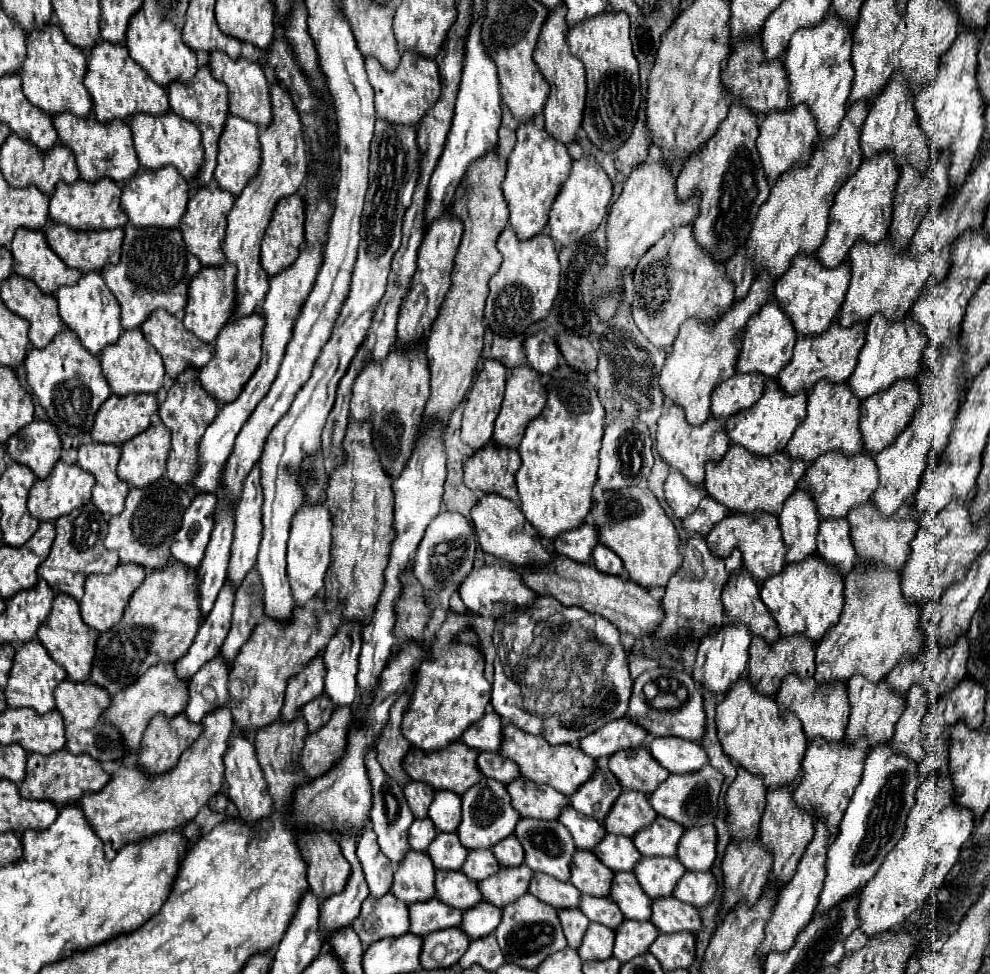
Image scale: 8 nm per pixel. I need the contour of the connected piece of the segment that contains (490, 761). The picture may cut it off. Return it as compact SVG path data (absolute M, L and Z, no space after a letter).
M486 752L486 754L478 754L476 758L478 770L486 776L486 778L494 778L502 784L512 782L518 774L518 766L514 766L514 762L510 762L508 758L498 756L498 752Z

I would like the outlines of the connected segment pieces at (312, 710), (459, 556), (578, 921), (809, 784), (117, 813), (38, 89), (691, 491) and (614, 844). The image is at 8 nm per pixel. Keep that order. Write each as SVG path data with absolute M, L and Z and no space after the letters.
M322 694L322 698L316 698L314 702L310 702L310 706L304 706L302 714L304 714L304 722L306 722L306 728L308 728L308 734L320 730L328 722L332 710L334 710L334 706L330 706L326 702L324 694Z
M442 510L426 528L426 534L418 546L414 558L414 576L426 590L428 606L434 610L442 606L442 610L450 610L448 600L458 590L462 578L472 570L474 564L474 550L476 550L476 536L468 520L460 512Z
M578 908L558 910L558 920L562 924L562 930L564 930L568 946L576 948L578 942L582 940L582 934L586 932L586 926L590 924L590 920Z
M822 740L808 744L808 750L802 760L802 778L792 792L792 798L798 806L802 806L802 810L810 812L816 820L824 820L830 832L828 842L832 842L838 834L838 826L844 816L844 810L848 808L854 788L862 778L864 760L866 756L862 754L862 750L846 750L842 742L838 742L838 746L826 746L826 742Z
M222 706L220 710L206 714L202 718L202 730L204 732L198 736L198 740L180 756L178 764L170 772L162 776L148 776L138 766L122 764L100 792L84 794L76 802L90 826L94 826L94 834L102 838L106 858L114 858L122 846L138 842L140 838L144 840L152 834L182 828L198 814L202 806L208 804L210 796L222 788L222 758L226 754L228 736L234 730L230 708Z
M46 24L26 34L26 60L20 68L22 92L30 104L38 106L46 114L72 112L76 116L90 116L92 102L88 90L82 86L82 74L86 70L86 56L78 46L66 42L62 30L56 24Z
M670 474L664 482L664 500L670 506L672 516L678 520L690 516L704 496L706 492L702 486L690 486L680 474Z
M606 834L592 854L608 866L612 872L632 872L634 862L638 862L638 850L632 844L632 838L618 838L616 834Z

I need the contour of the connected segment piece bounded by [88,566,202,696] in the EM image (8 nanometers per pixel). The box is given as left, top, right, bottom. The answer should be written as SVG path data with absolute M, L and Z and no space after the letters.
M164 566L162 570L154 570L130 596L122 620L98 636L88 680L104 688L110 696L118 694L150 666L160 662L178 662L188 652L200 622L196 572L186 572L184 566Z

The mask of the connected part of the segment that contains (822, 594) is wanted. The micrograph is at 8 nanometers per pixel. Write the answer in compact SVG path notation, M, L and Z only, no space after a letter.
M816 554L798 566L784 566L784 570L764 582L760 598L778 624L780 636L790 638L796 634L806 636L814 644L838 622L844 606L844 580L832 566L826 566Z

